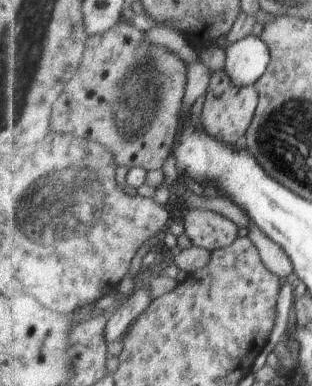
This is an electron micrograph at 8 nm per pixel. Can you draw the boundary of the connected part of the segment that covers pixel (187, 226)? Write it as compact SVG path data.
M190 208L183 226L193 245L210 252L229 247L239 237L239 229L231 219L207 209Z

